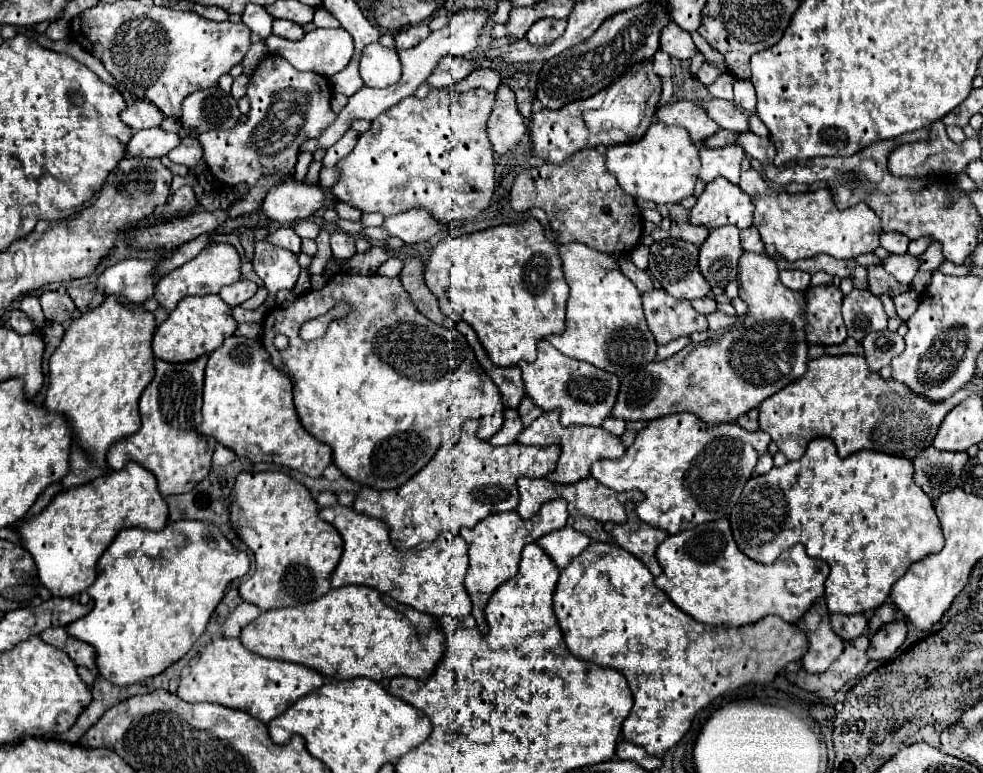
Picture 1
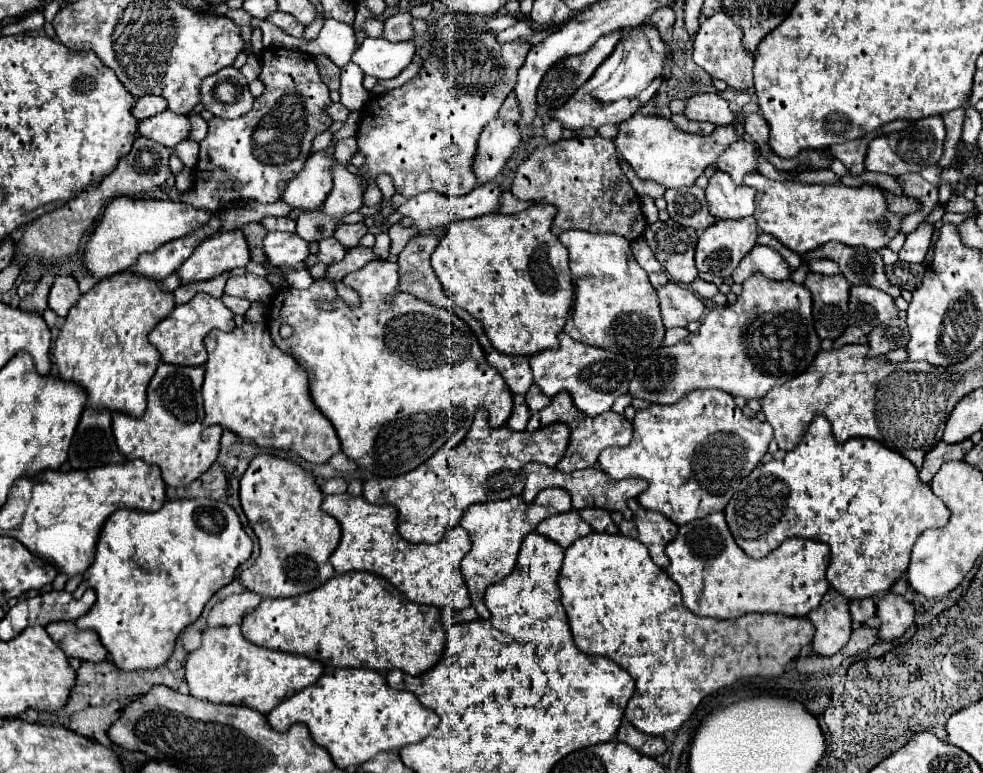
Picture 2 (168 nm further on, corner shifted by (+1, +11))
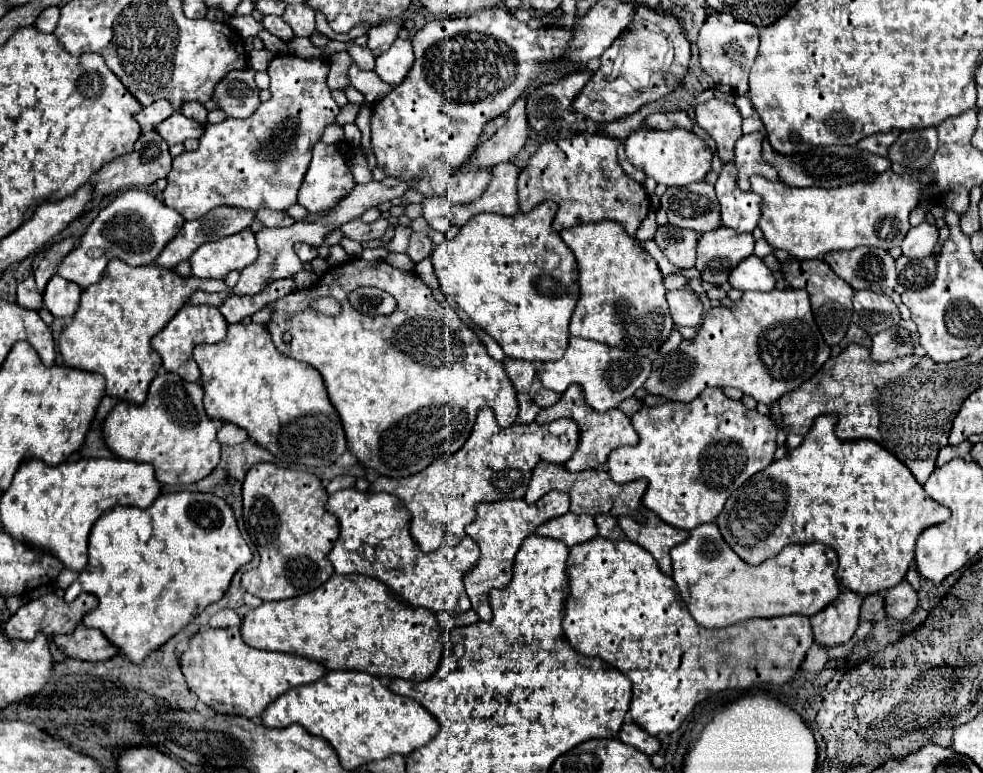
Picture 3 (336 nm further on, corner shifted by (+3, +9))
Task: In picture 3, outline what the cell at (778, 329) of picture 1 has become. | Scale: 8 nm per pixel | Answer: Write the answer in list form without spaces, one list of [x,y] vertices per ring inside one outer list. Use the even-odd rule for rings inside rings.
[[[773,289],[769,293],[745,291],[743,299],[733,307],[713,307],[705,315],[701,329],[691,341],[683,341],[679,349],[667,355],[659,353],[653,359],[653,371],[645,383],[645,389],[671,401],[693,401],[707,387],[737,387],[743,393],[755,397],[757,403],[773,405],[781,395],[809,381],[829,357],[831,347],[825,343],[821,331],[817,329],[805,289]]]

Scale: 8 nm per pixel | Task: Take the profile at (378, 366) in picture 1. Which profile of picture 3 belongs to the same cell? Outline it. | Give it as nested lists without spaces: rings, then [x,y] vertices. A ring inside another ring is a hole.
[[[353,259],[343,265],[331,267],[311,289],[293,291],[287,297],[275,301],[271,307],[273,313],[267,329],[273,337],[275,347],[287,357],[309,363],[323,375],[329,399],[339,411],[349,451],[355,453],[355,457],[365,467],[375,471],[379,469],[377,473],[383,473],[385,477],[415,475],[429,467],[435,459],[451,455],[455,443],[459,443],[461,449],[473,429],[477,411],[481,407],[491,407],[501,427],[509,427],[517,419],[517,391],[513,389],[503,365],[489,357],[481,339],[457,317],[451,307],[441,307],[435,301],[431,289],[415,273],[399,271],[385,261],[367,263],[363,259]],[[361,285],[379,287],[391,293],[397,301],[397,309],[385,317],[369,317],[355,311],[347,301],[347,293]],[[315,297],[337,299],[341,303],[341,313],[329,317],[315,311],[311,307]],[[283,323],[285,331],[289,331],[293,337],[293,343],[289,345],[281,339]]]

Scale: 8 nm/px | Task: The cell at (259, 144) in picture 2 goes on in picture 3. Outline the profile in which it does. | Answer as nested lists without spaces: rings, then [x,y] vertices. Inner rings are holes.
[[[279,55],[271,61],[267,73],[273,93],[267,103],[261,103],[249,118],[228,117],[223,123],[207,125],[199,149],[173,159],[163,201],[187,221],[199,219],[221,205],[287,211],[297,203],[299,187],[311,163],[311,149],[339,113],[327,87],[329,61]]]

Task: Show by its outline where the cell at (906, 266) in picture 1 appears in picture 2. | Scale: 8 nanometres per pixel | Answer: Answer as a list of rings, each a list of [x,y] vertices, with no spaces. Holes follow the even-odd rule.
[[[921,223],[911,235],[907,235],[905,245],[899,251],[899,259],[905,263],[923,263],[929,251],[931,235],[933,235],[933,225]]]

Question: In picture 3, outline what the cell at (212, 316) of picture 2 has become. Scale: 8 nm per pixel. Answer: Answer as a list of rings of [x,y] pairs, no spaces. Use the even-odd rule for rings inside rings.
[[[185,305],[179,309],[179,313],[165,325],[163,331],[159,331],[151,345],[161,355],[163,367],[171,373],[177,373],[185,381],[199,381],[199,367],[193,359],[193,347],[199,343],[219,343],[227,335],[227,321],[219,313],[217,307],[209,305]]]

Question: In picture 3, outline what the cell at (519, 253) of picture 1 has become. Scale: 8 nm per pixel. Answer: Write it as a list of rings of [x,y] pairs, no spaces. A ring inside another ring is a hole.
[[[543,201],[529,213],[513,217],[497,213],[479,213],[465,223],[453,239],[435,247],[431,255],[433,271],[441,281],[445,295],[455,301],[471,321],[491,335],[507,357],[533,363],[557,361],[569,345],[569,319],[577,305],[577,261],[573,251],[561,241],[559,233],[551,227],[557,213],[555,201]]]

